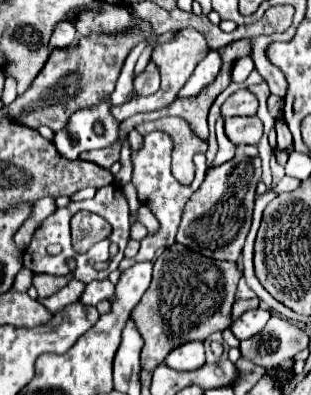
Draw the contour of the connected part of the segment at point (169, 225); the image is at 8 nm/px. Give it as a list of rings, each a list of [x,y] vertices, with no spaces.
[[[153,131],[149,135],[143,137],[143,145],[141,149],[133,151],[131,153],[131,163],[133,163],[133,187],[137,189],[137,195],[139,195],[139,201],[143,205],[147,205],[155,217],[159,219],[161,223],[161,229],[155,237],[145,237],[141,241],[141,249],[139,253],[133,258],[124,257],[119,264],[119,270],[125,271],[134,264],[142,261],[151,261],[155,257],[155,251],[157,249],[163,249],[163,247],[169,247],[175,243],[175,233],[177,233],[177,227],[181,223],[181,215],[183,215],[183,207],[187,203],[187,199],[191,197],[191,193],[203,183],[205,179],[205,171],[207,171],[207,159],[205,159],[205,153],[199,153],[195,165],[197,165],[197,173],[195,173],[195,181],[191,185],[181,185],[173,173],[171,173],[171,153],[173,153],[173,139],[165,133],[165,131]]]

